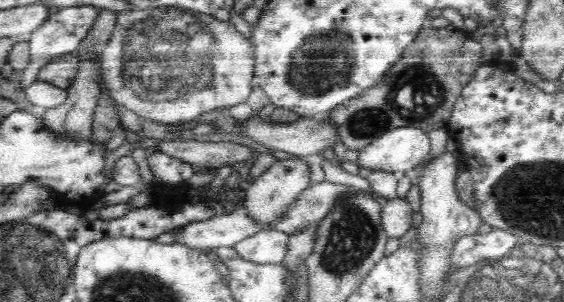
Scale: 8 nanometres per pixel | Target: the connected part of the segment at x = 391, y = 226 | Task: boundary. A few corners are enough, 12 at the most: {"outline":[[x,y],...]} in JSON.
{"outline":[[407,197],[388,200],[381,211],[389,238],[401,238],[412,226]]}

